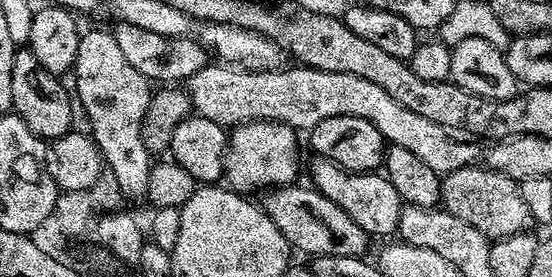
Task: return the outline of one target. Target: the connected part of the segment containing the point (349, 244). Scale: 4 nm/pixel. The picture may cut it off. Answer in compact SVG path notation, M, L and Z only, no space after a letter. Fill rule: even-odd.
M288 185L285 187L273 187L264 190L261 195L261 206L273 225L281 229L288 243L296 252L304 251L307 257L316 255L354 255L366 256L369 236L341 205L333 205L329 197L325 197L314 186L299 187L300 185Z

